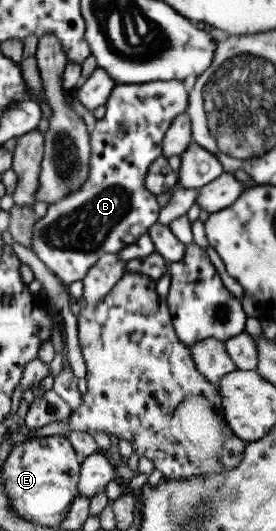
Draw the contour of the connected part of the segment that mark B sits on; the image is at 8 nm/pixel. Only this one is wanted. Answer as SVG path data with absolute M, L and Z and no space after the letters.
M182 80L115 84L104 106L104 115L101 119L96 119L94 129L89 134L91 151L87 179L78 190L69 192L57 202L48 204L44 217L38 217L32 227L30 250L64 286L75 280L81 280L101 254L116 255L119 250L134 243L157 222L158 203L156 197L144 186L144 177L149 164L161 155L161 140L172 119L177 114L185 112L187 93Z

